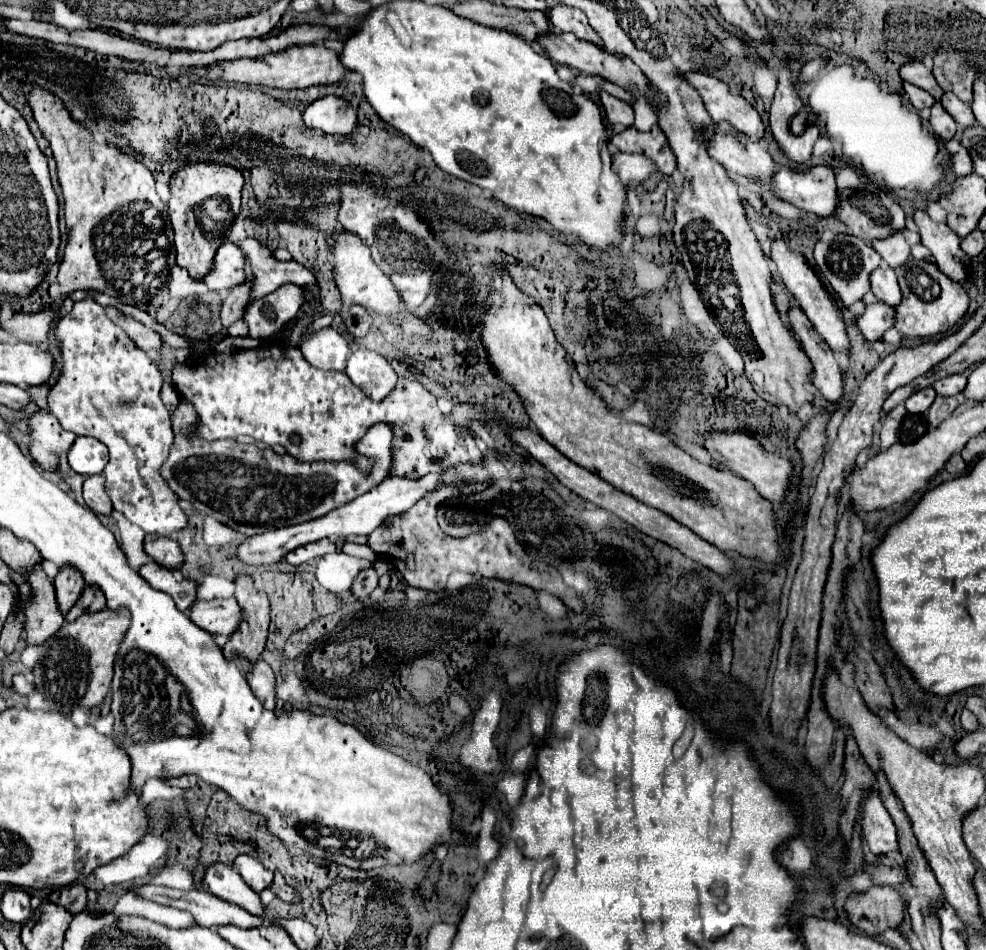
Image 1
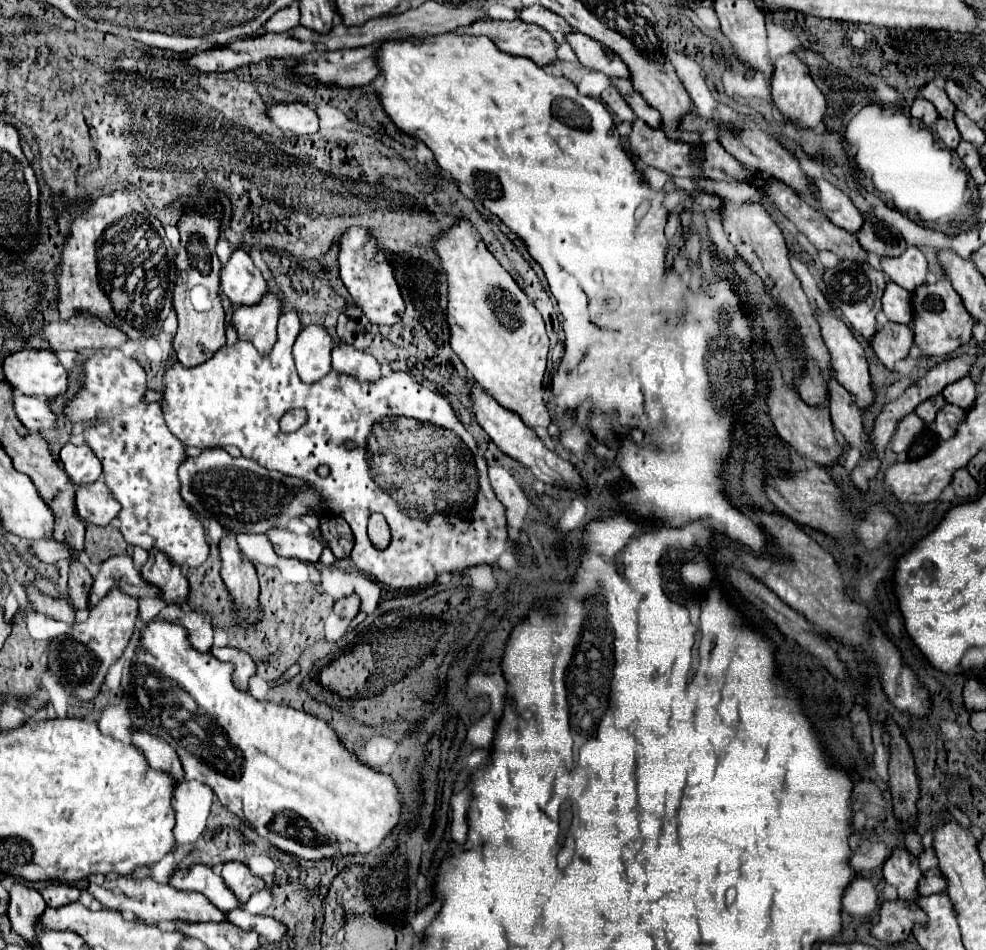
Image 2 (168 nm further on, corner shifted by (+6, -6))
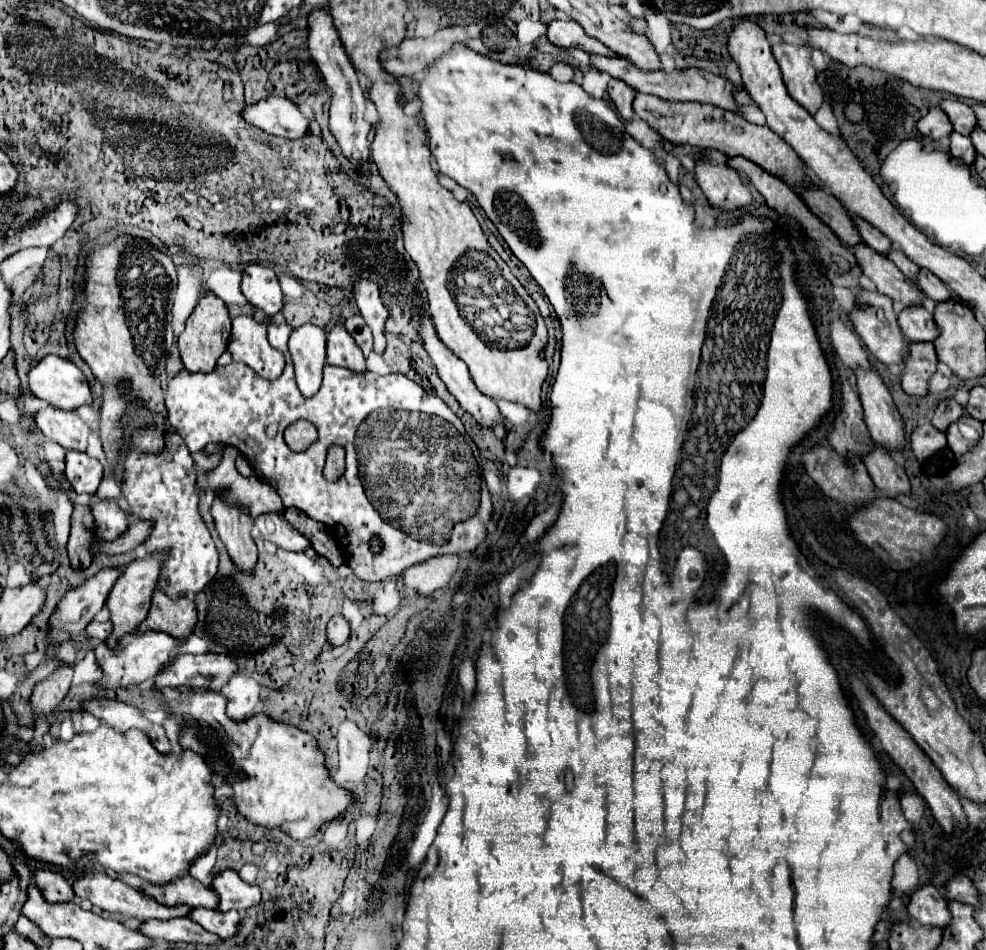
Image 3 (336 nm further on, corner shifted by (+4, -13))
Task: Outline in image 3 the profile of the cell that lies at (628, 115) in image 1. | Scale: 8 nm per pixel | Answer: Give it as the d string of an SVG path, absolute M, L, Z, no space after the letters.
M610 79L608 83L608 95L610 95L610 101L614 103L616 111L620 113L622 119L630 121L634 111L632 111L632 97L636 95L636 91L628 85L624 85L622 81L616 81L616 79Z

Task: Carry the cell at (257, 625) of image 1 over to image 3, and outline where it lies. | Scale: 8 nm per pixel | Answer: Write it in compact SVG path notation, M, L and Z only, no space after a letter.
M216 497L212 503L212 517L216 531L236 569L252 575L258 561L256 545L250 537L254 521L248 521L248 513L244 513L244 509L230 507L220 497Z

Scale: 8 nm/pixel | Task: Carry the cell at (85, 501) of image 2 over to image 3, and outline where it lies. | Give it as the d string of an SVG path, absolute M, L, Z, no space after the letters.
M100 499L98 503L90 503L94 529L92 533L102 541L116 539L128 527L126 513L118 507L116 499Z

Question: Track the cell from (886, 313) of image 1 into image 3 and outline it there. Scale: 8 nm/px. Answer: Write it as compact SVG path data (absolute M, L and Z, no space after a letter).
M910 343L908 345L908 355L902 361L902 373L900 373L900 383L902 389L908 395L926 395L928 393L928 377L936 371L936 353L932 343Z

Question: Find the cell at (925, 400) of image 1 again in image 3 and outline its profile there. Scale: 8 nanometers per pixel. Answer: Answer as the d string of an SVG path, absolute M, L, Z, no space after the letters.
M946 399L942 401L936 411L934 411L934 417L932 417L932 425L938 429L938 431L946 431L948 425L952 421L958 421L960 417L964 415L964 407L958 405L954 399Z

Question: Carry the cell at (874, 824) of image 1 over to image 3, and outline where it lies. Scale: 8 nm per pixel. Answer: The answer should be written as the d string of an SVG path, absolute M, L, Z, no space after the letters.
M922 885L910 895L908 913L922 925L946 927L950 921L948 901L940 895L934 885Z

